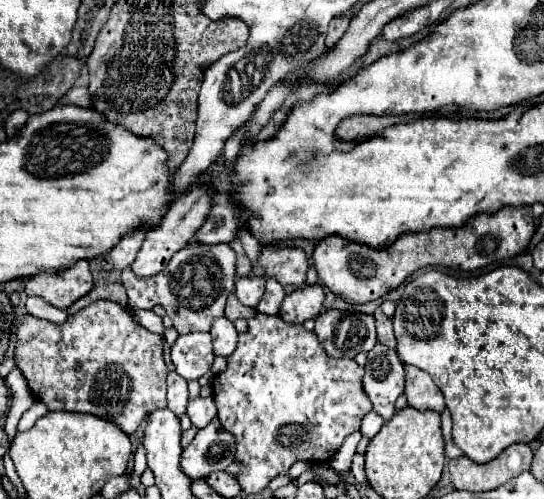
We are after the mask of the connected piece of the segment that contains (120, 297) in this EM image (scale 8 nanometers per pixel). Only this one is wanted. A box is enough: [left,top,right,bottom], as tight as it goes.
[69,284,129,314]

